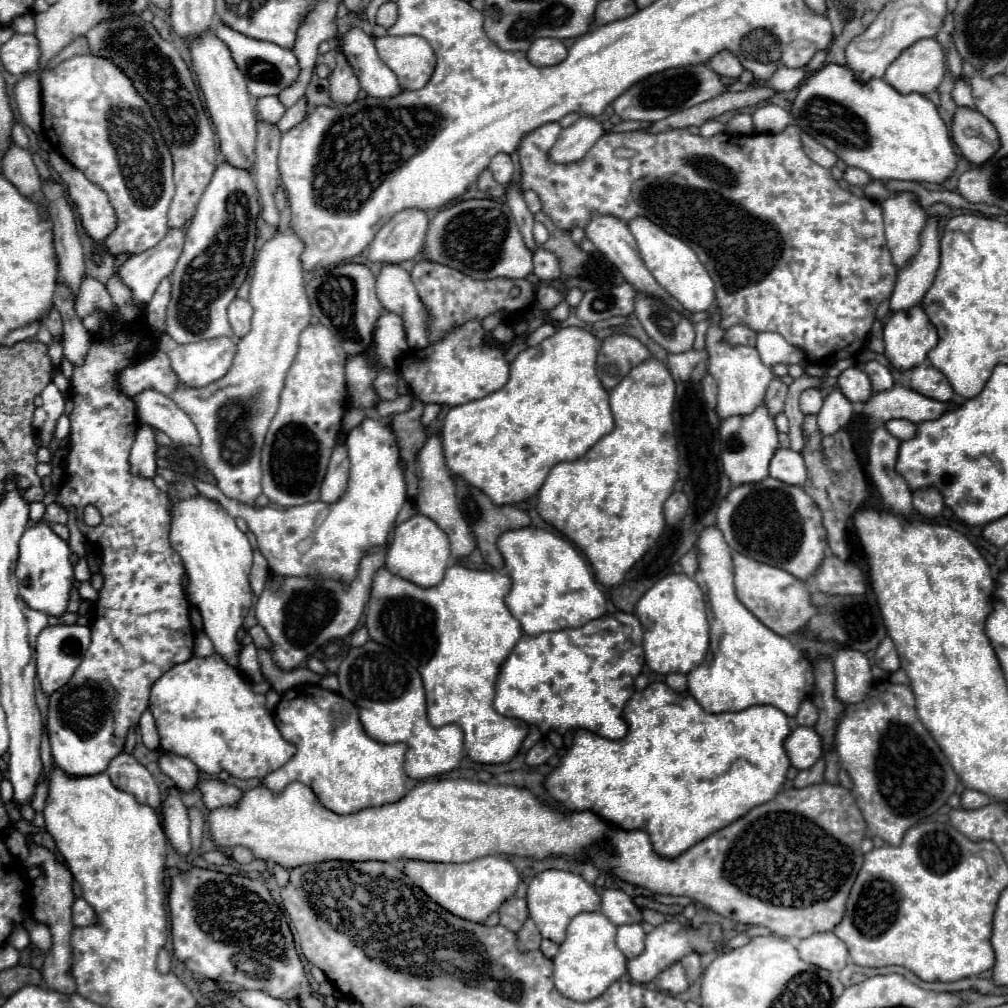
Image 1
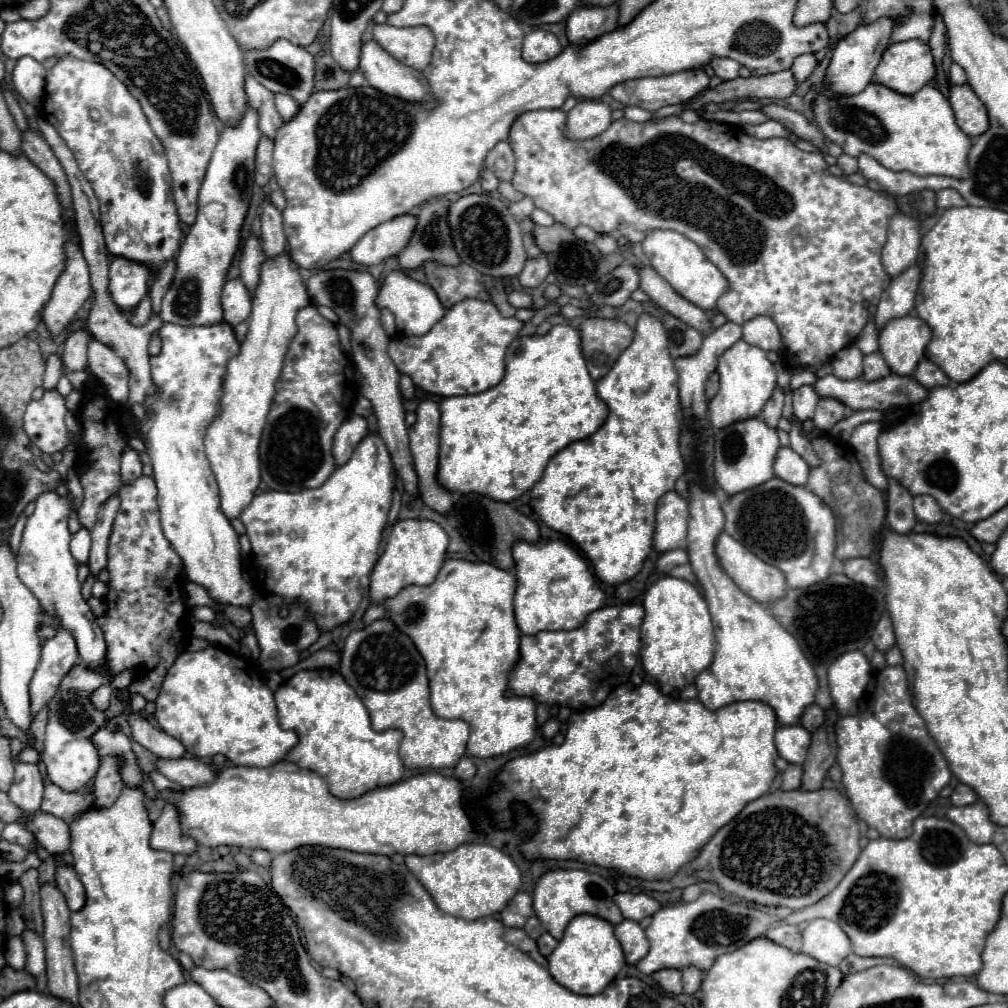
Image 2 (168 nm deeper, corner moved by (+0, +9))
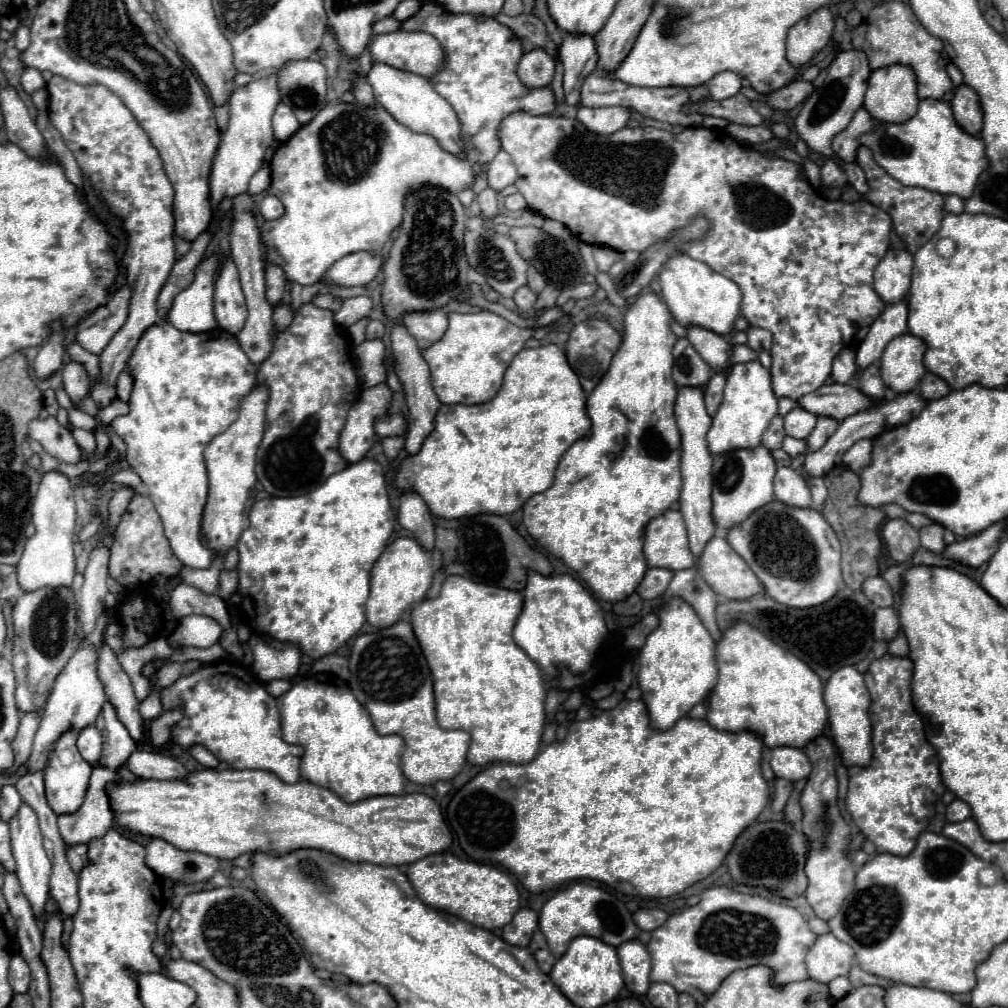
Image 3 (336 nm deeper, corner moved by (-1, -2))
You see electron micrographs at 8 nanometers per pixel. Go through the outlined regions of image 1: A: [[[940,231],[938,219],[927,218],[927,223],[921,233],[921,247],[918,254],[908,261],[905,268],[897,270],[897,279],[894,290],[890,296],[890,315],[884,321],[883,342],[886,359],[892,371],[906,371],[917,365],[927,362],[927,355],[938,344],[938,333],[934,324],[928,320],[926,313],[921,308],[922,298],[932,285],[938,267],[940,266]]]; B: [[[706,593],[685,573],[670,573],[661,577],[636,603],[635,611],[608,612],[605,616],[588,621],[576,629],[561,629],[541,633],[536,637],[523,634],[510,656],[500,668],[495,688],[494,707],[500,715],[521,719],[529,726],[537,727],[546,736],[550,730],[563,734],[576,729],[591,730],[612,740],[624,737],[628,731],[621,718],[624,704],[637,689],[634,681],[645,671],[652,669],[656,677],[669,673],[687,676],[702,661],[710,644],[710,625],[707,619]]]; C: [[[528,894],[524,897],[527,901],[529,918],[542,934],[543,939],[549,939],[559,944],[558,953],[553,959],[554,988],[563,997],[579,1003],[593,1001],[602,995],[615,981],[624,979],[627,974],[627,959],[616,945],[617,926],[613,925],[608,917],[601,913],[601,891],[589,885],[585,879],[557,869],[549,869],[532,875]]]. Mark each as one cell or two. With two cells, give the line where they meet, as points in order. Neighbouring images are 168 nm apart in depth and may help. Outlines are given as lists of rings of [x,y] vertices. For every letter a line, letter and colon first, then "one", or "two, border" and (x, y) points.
A: two, border (920, 306), (911, 306), (904, 310), (891, 312)
B: two, border (633, 611), (643, 629), (641, 647), (646, 668)
C: two, border (600, 912), (584, 911), (577, 914), (567, 925), (561, 944)

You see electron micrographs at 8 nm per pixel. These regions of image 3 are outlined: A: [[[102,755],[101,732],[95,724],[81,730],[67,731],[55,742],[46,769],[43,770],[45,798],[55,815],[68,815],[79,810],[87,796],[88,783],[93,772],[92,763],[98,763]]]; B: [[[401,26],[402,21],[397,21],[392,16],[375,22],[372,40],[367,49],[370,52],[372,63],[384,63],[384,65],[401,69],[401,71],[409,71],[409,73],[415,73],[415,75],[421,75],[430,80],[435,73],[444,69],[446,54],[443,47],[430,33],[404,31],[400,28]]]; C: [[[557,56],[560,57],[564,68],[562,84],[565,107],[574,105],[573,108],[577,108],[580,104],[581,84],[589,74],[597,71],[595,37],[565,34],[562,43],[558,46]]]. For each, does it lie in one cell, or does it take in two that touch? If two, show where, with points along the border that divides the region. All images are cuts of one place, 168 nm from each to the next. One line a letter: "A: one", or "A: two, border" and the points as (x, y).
A: two, border (79, 730), (75, 741), (76, 749), (91, 764)
B: two, border (399, 27), (397, 30), (373, 35)
C: one

